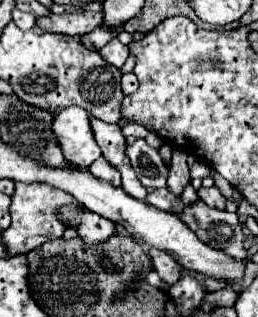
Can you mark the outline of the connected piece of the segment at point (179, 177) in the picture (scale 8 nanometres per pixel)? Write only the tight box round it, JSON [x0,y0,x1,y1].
[167,149,191,195]

